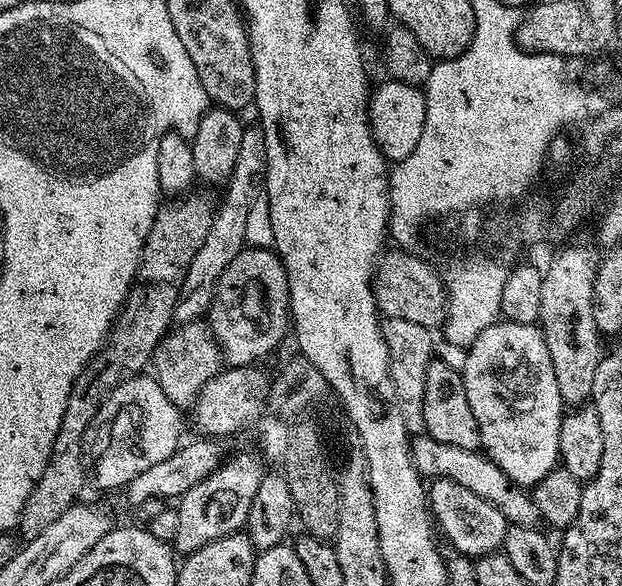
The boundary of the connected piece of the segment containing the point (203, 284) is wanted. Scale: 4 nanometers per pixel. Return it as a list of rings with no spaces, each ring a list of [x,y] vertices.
[[[256,126],[245,129],[242,136],[238,158],[235,160],[235,170],[225,185],[226,196],[220,200],[214,224],[207,233],[206,240],[187,269],[186,279],[183,280],[179,292],[178,304],[175,306],[175,321],[183,324],[199,321],[207,315],[212,306],[214,292],[222,272],[230,266],[235,256],[246,248],[246,225],[248,214],[254,202],[262,196],[266,172],[266,146],[263,130]]]

